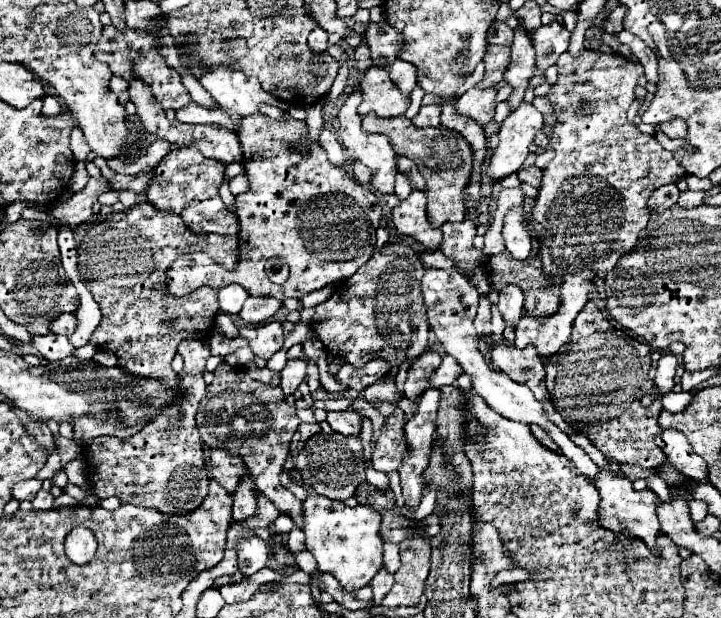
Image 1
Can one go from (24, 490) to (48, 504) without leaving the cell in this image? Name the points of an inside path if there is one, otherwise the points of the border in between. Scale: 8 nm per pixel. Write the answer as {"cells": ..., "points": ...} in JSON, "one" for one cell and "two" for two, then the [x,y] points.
{"cells":"two","points":[[31,501],[36,497],[36,494],[42,489],[43,481]]}

